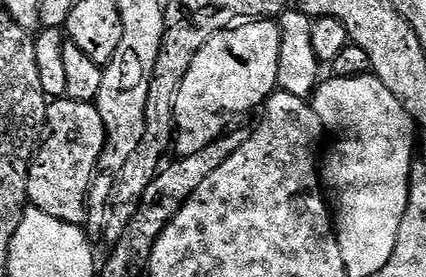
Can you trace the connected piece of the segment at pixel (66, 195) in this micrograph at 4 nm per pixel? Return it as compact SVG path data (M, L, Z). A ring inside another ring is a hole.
M67 97L49 102L46 134L28 165L29 204L50 213L50 217L58 217L58 221L83 224L88 217L88 190L103 154L102 113L98 113L95 103L79 103Z

